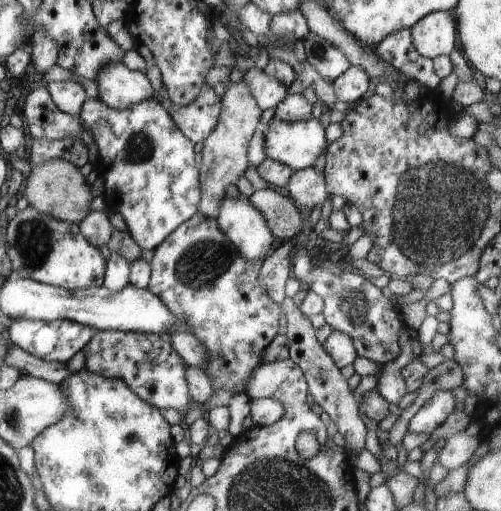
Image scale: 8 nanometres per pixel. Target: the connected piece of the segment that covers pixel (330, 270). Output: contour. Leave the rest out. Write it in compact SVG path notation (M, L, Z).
M300 250L294 256L292 272L302 284L308 283L310 292L322 297L325 323L330 324L332 330L352 338L358 357L382 365L392 362L400 354L399 338L405 324L398 319L398 306L362 274L357 271L341 272L327 264L317 265L305 250Z

